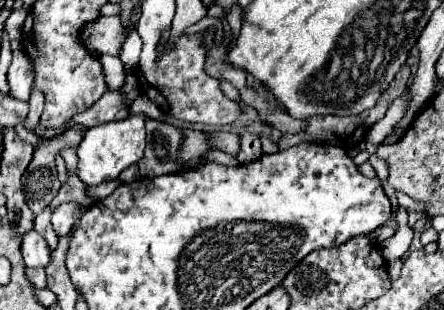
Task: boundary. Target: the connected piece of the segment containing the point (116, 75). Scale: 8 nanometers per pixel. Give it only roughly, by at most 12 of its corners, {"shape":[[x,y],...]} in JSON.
{"shape":[[95,57],[107,89],[123,87],[125,69],[119,57]]}

